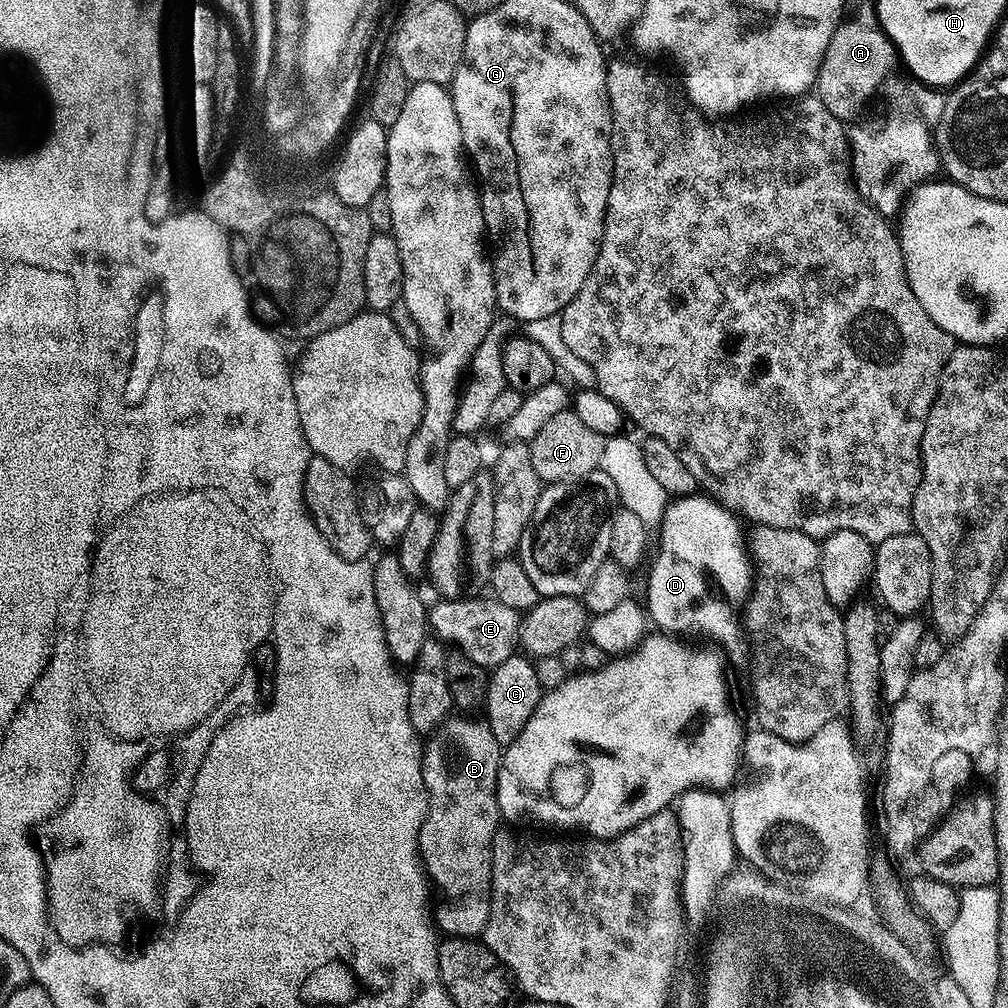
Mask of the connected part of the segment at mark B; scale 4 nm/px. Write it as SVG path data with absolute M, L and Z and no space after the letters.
M452 714L447 720L442 721L436 729L427 737L422 748L420 761L422 762L422 778L428 791L428 813L424 819L424 825L420 831L420 859L424 866L424 871L430 881L431 887L440 891L440 901L434 904L434 924L441 933L448 936L462 936L465 938L476 938L483 933L488 915L490 914L490 898L492 897L492 843L496 829L501 827L502 817L498 798L496 797L496 787L498 786L498 774L502 767L502 746L490 734L490 726L487 719L479 718L475 720L472 714Z

